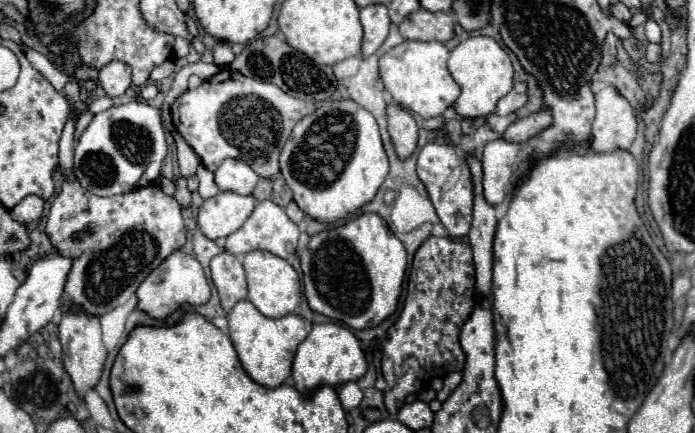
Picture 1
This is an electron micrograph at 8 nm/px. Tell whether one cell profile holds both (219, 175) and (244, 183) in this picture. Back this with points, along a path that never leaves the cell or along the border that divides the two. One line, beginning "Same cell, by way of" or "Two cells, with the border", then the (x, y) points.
Same cell, by way of (232, 182)

